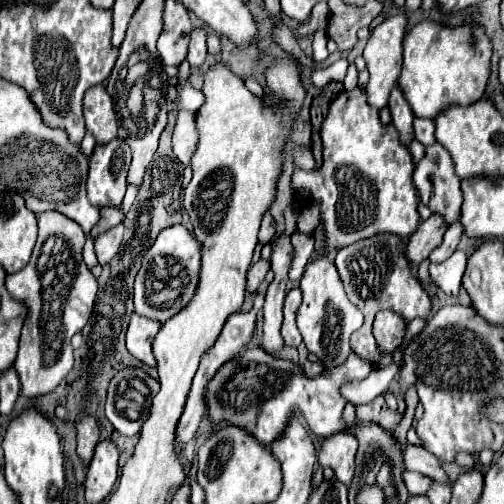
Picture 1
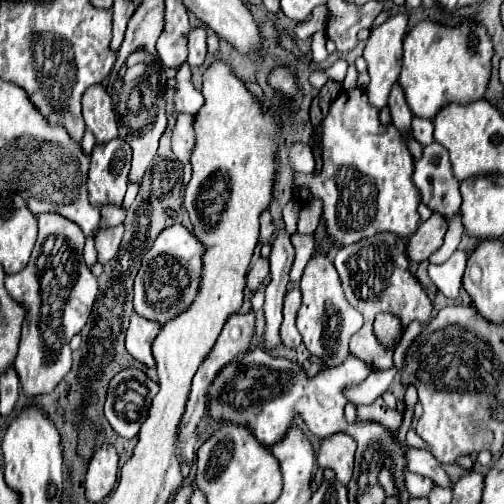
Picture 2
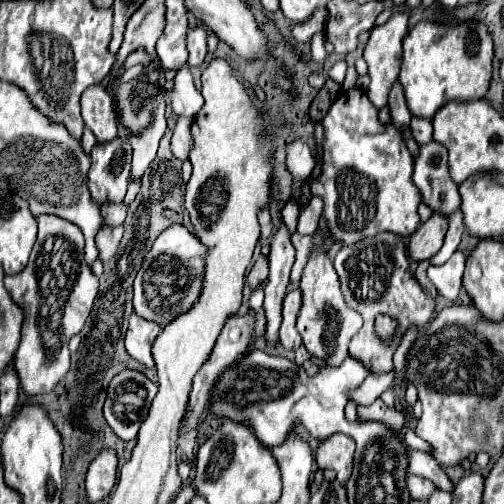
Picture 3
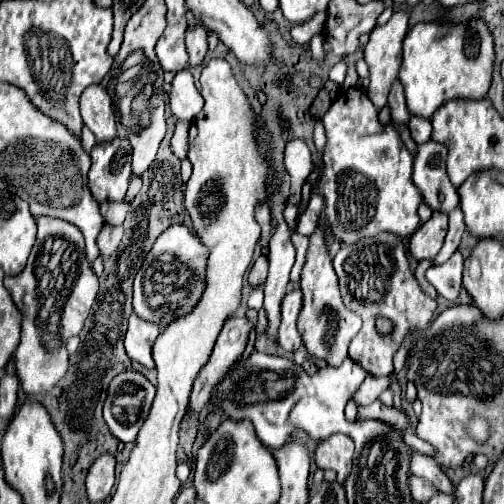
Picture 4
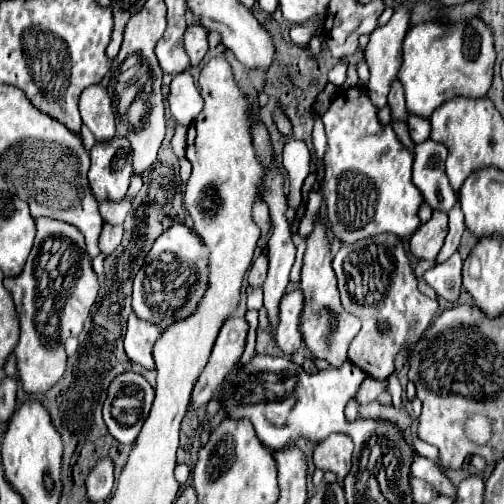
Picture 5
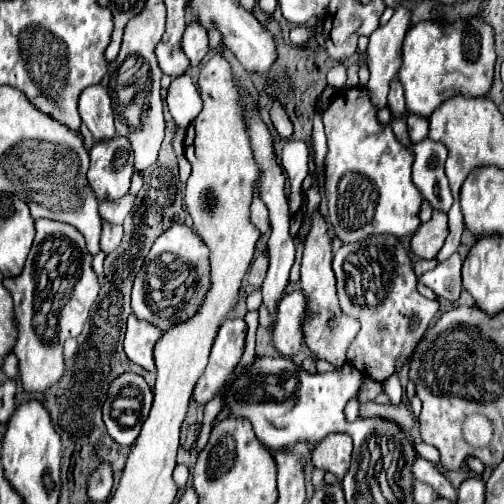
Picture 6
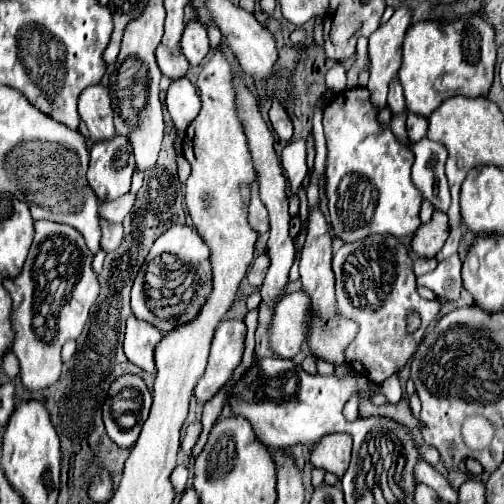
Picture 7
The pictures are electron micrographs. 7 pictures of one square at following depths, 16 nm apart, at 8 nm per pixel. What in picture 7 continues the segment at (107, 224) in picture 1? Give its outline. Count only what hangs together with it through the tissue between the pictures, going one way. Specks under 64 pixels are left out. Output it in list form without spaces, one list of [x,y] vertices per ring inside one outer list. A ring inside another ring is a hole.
[[[128,192],[128,194],[124,194],[124,196],[122,196],[122,198],[118,198],[118,200],[102,202],[102,204],[100,204],[100,216],[102,216],[102,218],[106,218],[108,222],[120,224],[120,222],[124,220],[124,216],[132,210],[134,200],[136,200],[136,196]]]

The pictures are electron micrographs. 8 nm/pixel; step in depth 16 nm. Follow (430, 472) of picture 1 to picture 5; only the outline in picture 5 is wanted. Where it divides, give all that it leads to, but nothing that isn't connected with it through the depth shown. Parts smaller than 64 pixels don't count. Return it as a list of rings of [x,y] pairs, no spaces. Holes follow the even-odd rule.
[[[414,452],[414,460],[412,460],[412,466],[410,466],[410,472],[412,472],[412,476],[430,482],[436,492],[446,494],[446,496],[450,496],[450,498],[456,496],[456,488],[454,488],[452,482],[444,476],[444,472],[440,470],[440,466],[438,466],[434,460],[430,460],[430,458],[420,456],[418,452]]]

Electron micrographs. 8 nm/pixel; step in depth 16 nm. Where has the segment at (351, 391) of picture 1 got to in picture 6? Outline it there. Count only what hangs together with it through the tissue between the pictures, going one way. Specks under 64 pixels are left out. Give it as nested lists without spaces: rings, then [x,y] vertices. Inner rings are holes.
[[[366,378],[364,384],[362,384],[362,388],[358,390],[356,398],[358,398],[358,402],[372,402],[382,390],[384,390],[384,382],[378,382],[378,380],[370,380],[370,378]]]

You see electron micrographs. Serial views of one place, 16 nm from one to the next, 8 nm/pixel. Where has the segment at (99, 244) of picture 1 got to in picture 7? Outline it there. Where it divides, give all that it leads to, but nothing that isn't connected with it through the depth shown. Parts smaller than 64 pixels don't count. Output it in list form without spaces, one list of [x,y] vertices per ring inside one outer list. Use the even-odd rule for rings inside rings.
[[[104,218],[100,220],[100,226],[102,226],[102,238],[100,238],[100,248],[104,252],[112,252],[120,246],[122,242],[122,226],[120,224],[112,224],[112,222],[106,222]]]

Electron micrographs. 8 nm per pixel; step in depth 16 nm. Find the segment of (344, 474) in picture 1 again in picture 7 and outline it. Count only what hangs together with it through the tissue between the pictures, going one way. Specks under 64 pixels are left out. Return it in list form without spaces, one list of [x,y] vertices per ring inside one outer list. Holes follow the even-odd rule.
[[[328,434],[314,446],[310,462],[316,468],[332,472],[338,476],[338,480],[342,480],[350,464],[350,452],[352,438],[348,434]]]

